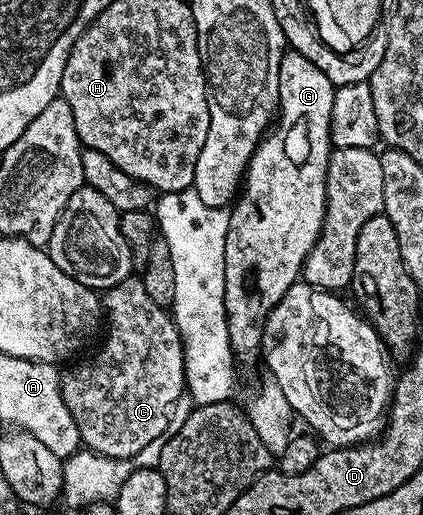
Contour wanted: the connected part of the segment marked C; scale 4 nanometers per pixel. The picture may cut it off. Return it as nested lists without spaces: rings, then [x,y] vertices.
[[[138,276],[125,278],[111,290],[105,291],[104,316],[108,326],[110,322],[111,330],[107,332],[102,347],[95,352],[94,358],[61,375],[62,395],[64,404],[68,404],[68,412],[72,412],[76,420],[76,428],[80,428],[82,446],[87,451],[100,456],[133,460],[138,452],[151,449],[170,430],[170,418],[174,415],[176,404],[184,397],[183,341],[173,317],[163,307],[157,306],[152,296],[148,296]]]

